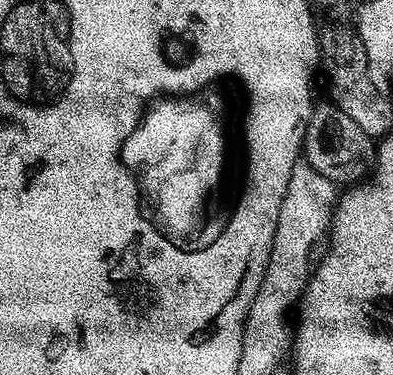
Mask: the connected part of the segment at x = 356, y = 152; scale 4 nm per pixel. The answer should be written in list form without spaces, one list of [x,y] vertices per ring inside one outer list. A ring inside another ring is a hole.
[[[332,103],[314,108],[305,126],[303,161],[319,171],[323,179],[331,179],[338,187],[349,187],[361,183],[372,174],[377,163],[377,145],[374,138],[366,135],[363,127]]]

